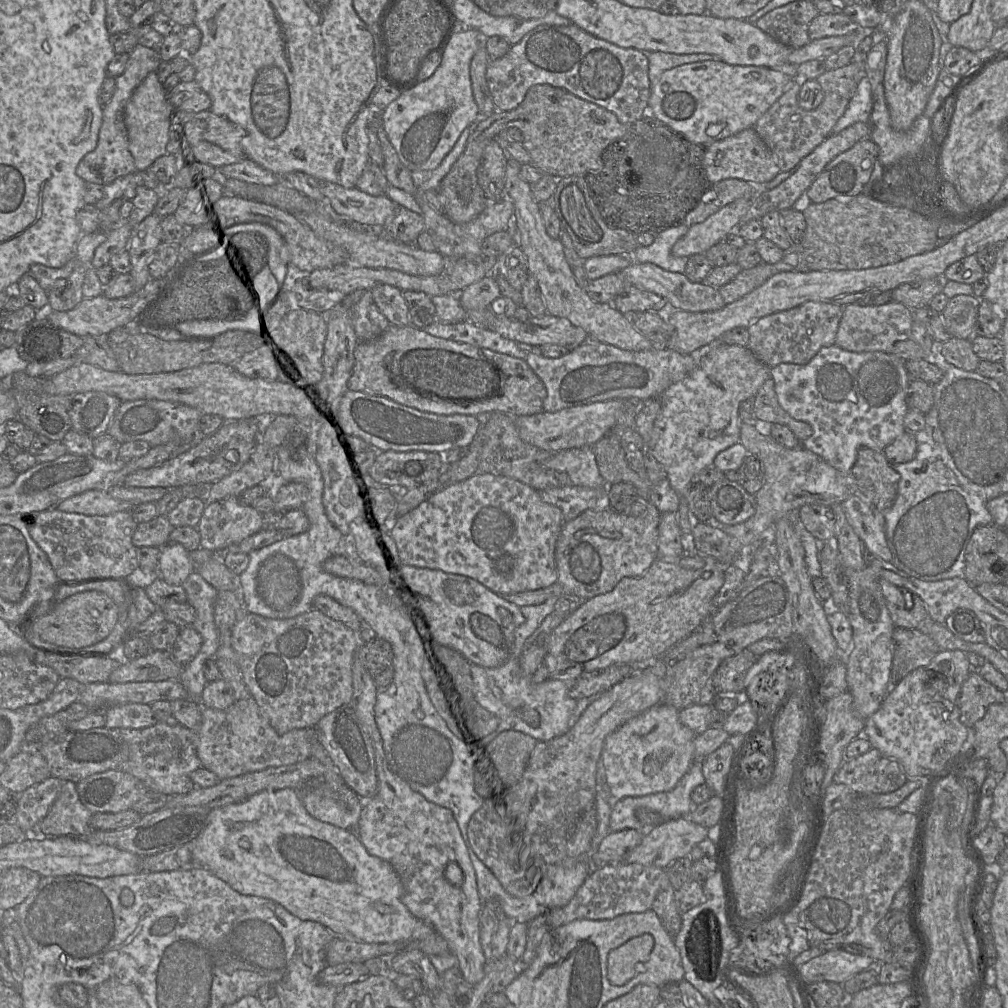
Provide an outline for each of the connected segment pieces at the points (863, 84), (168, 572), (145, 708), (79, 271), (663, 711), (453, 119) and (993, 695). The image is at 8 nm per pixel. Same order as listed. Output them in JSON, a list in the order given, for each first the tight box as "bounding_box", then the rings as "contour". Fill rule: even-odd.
[{"bounding_box":[831,75,873,134],"contour":[[[867,75],[861,79],[845,113],[839,118],[831,134],[837,134],[857,122],[869,122],[873,110],[871,84]]]},{"bounding_box":[156,542,193,585],"contour":[[[167,542],[160,547],[156,577],[169,585],[182,585],[193,572],[189,552],[176,542]]]},{"bounding_box":[104,703,159,729],"contour":[[[127,703],[104,710],[105,727],[108,729],[143,729],[155,725],[159,720],[149,704]]]},{"bounding_box":[48,264,90,311],"contour":[[[78,264],[67,278],[58,279],[48,291],[48,310],[69,311],[82,300],[82,286],[87,269],[90,266]]]},{"bounding_box":[601,703,696,799],"contour":[[[666,703],[651,707],[620,726],[605,739],[601,753],[606,782],[613,799],[672,790],[696,761],[693,743],[695,736],[696,733],[680,721],[679,710]]]},{"bounding_box":[382,29,486,171],"contour":[[[463,29],[459,30],[456,32],[452,38],[450,39],[443,55],[442,55],[442,60],[436,71],[433,73],[432,76],[430,76],[428,79],[418,82],[418,85],[414,87],[411,90],[401,92],[400,96],[392,101],[382,112],[382,121],[383,121],[383,127],[384,130],[394,147],[396,153],[398,154],[401,162],[411,171],[432,171],[435,169],[441,162],[442,160],[446,157],[446,155],[452,150],[454,147],[455,143],[457,142],[460,134],[462,131],[476,123],[480,119],[480,113],[479,113],[479,108],[478,105],[475,102],[474,96],[473,96],[473,91],[472,91],[472,84],[471,84],[471,79],[470,79],[470,62],[475,54],[476,50],[478,49],[480,44],[485,43],[486,46],[486,37],[478,30],[476,29]]]},{"bounding_box":[959,672,1006,728],"contour":[[[971,672],[962,684],[959,696],[960,722],[967,728],[973,728],[992,704],[1001,704],[1006,699],[1006,693],[983,679],[977,672]]]}]

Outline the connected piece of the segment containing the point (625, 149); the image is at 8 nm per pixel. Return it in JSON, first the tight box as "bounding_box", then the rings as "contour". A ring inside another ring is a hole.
{"bounding_box":[585,113,713,235],"contour":[[[647,113],[641,119],[628,125],[626,134],[622,138],[612,142],[603,151],[603,167],[597,172],[589,172],[585,174],[585,179],[591,190],[591,194],[605,223],[611,228],[625,229],[637,235],[643,232],[653,232],[654,234],[657,234],[665,229],[684,223],[685,217],[689,212],[696,208],[702,200],[703,195],[707,192],[713,192],[713,183],[711,183],[707,178],[704,168],[704,157],[708,146],[709,145],[698,145],[689,142],[683,136],[673,131],[668,125],[658,120],[650,113]]]}

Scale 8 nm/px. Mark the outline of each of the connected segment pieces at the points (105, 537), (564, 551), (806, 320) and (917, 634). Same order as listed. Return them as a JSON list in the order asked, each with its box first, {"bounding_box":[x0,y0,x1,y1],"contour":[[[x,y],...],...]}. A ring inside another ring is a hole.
[{"bounding_box":[28,509,138,583],"contour":[[[57,509],[39,512],[33,523],[28,523],[29,534],[47,555],[60,583],[70,582],[86,577],[102,577],[121,581],[138,568],[137,547],[133,545],[132,536],[137,527],[131,511],[122,511],[106,516],[88,516],[66,513]]]},{"bounding_box":[555,503,661,600],"contour":[[[648,503],[642,516],[631,516],[609,508],[587,509],[575,519],[564,522],[556,542],[555,563],[557,583],[567,593],[573,593],[583,600],[611,591],[624,577],[640,576],[657,558],[658,526],[661,513]]]},{"bounding_box":[747,301,844,367],"contour":[[[808,301],[759,318],[747,327],[748,348],[768,367],[781,363],[807,364],[821,348],[835,344],[843,309],[844,306],[838,304]]]},{"bounding_box":[891,627,941,686],"contour":[[[895,627],[892,642],[891,686],[896,686],[913,670],[930,664],[941,651],[937,643],[919,629]]]}]

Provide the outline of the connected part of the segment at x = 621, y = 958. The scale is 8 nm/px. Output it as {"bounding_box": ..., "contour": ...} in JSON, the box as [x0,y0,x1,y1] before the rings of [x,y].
{"bounding_box":[607,933,653,986],"contour":[[[645,933],[611,950],[607,962],[607,977],[610,983],[623,986],[633,979],[637,975],[636,963],[646,963],[653,947],[653,936]]]}

